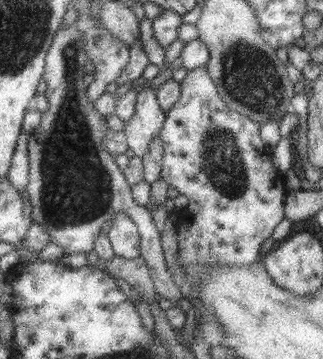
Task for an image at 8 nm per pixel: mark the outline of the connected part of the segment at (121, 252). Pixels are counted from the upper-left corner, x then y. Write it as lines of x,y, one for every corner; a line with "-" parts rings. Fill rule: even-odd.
120,212
115,217
113,217
113,224
108,230
111,241
113,242
113,247
116,253
117,259
119,258
138,258
142,256
142,240
141,234
139,232
138,225
136,221
132,220
130,215

